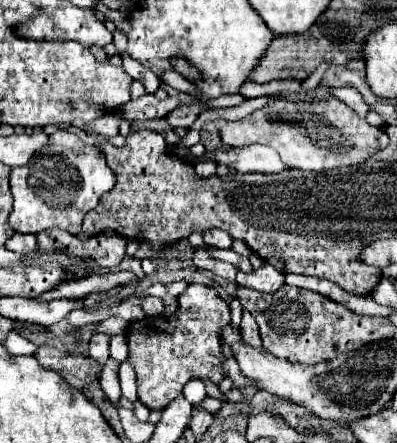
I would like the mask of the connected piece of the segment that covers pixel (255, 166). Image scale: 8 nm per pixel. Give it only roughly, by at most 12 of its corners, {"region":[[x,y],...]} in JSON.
{"region":[[264,144],[206,152],[236,172],[278,174],[288,170]]}

